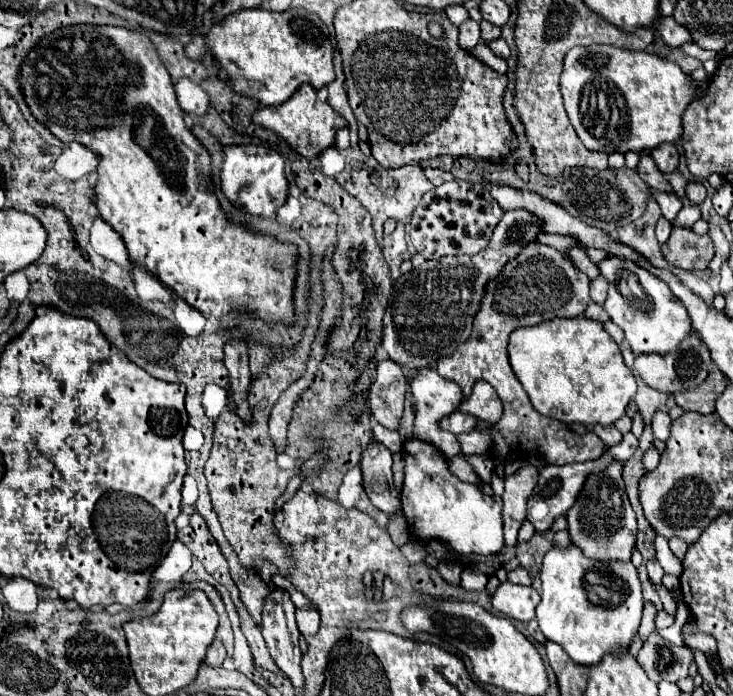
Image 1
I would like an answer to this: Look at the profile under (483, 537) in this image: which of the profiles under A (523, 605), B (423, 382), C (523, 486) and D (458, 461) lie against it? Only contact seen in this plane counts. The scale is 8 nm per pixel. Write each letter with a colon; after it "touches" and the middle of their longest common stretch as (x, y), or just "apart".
A: apart
B: touches (432, 445)
C: touches (502, 524)
D: touches (457, 476)

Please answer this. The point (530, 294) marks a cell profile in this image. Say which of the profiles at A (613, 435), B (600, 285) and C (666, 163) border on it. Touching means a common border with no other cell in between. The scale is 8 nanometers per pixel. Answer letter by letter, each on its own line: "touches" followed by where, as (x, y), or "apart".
A: touches (598, 437)
B: touches (589, 289)
C: apart

